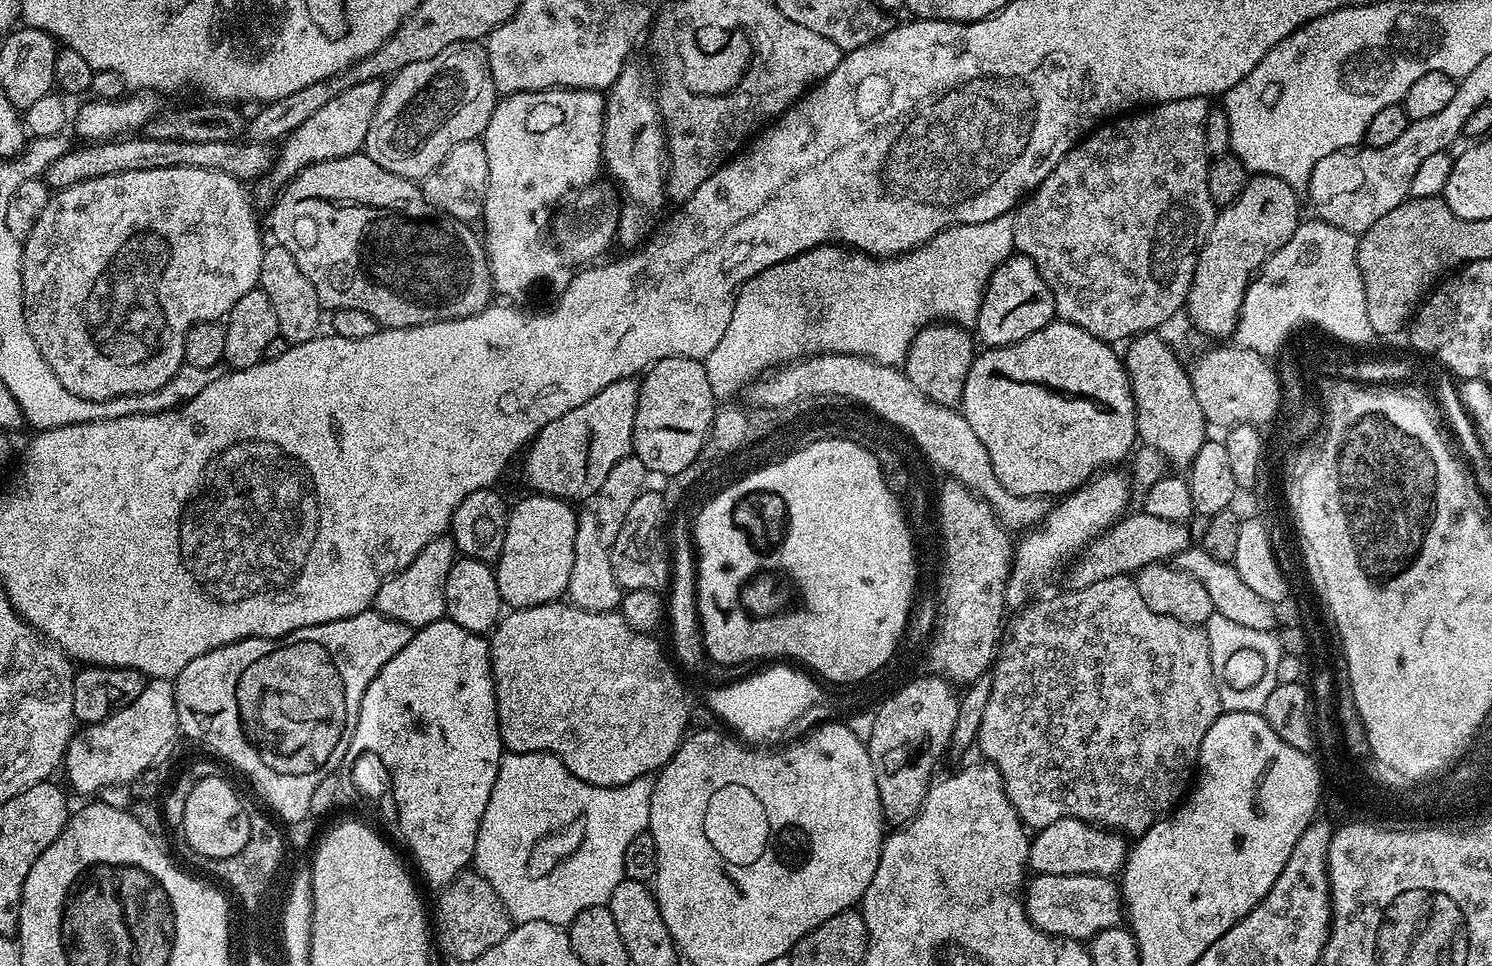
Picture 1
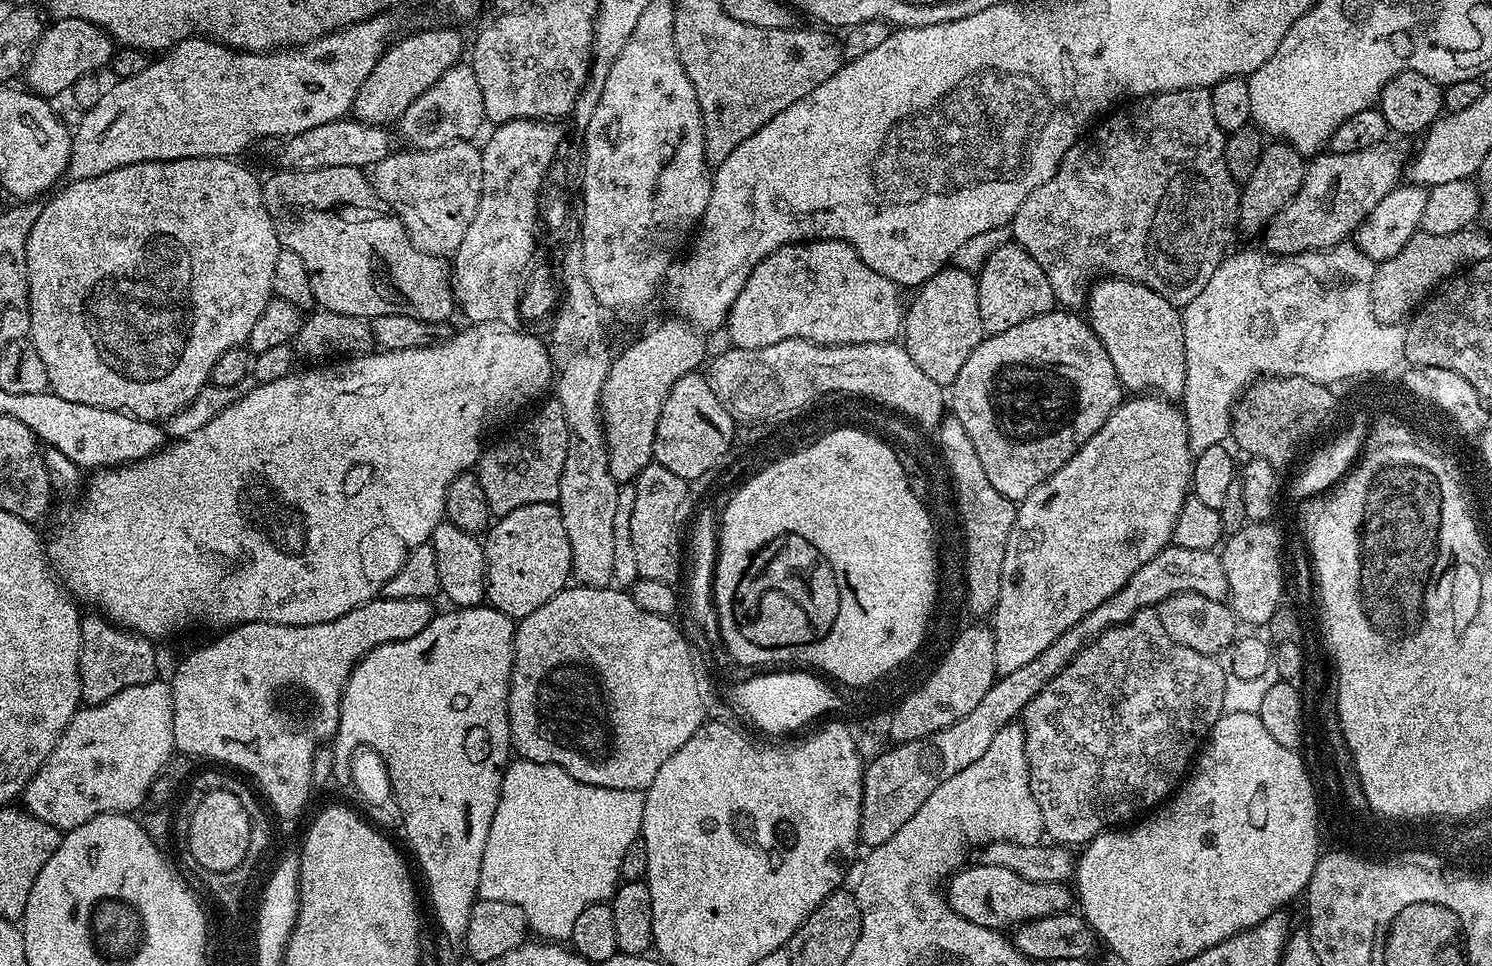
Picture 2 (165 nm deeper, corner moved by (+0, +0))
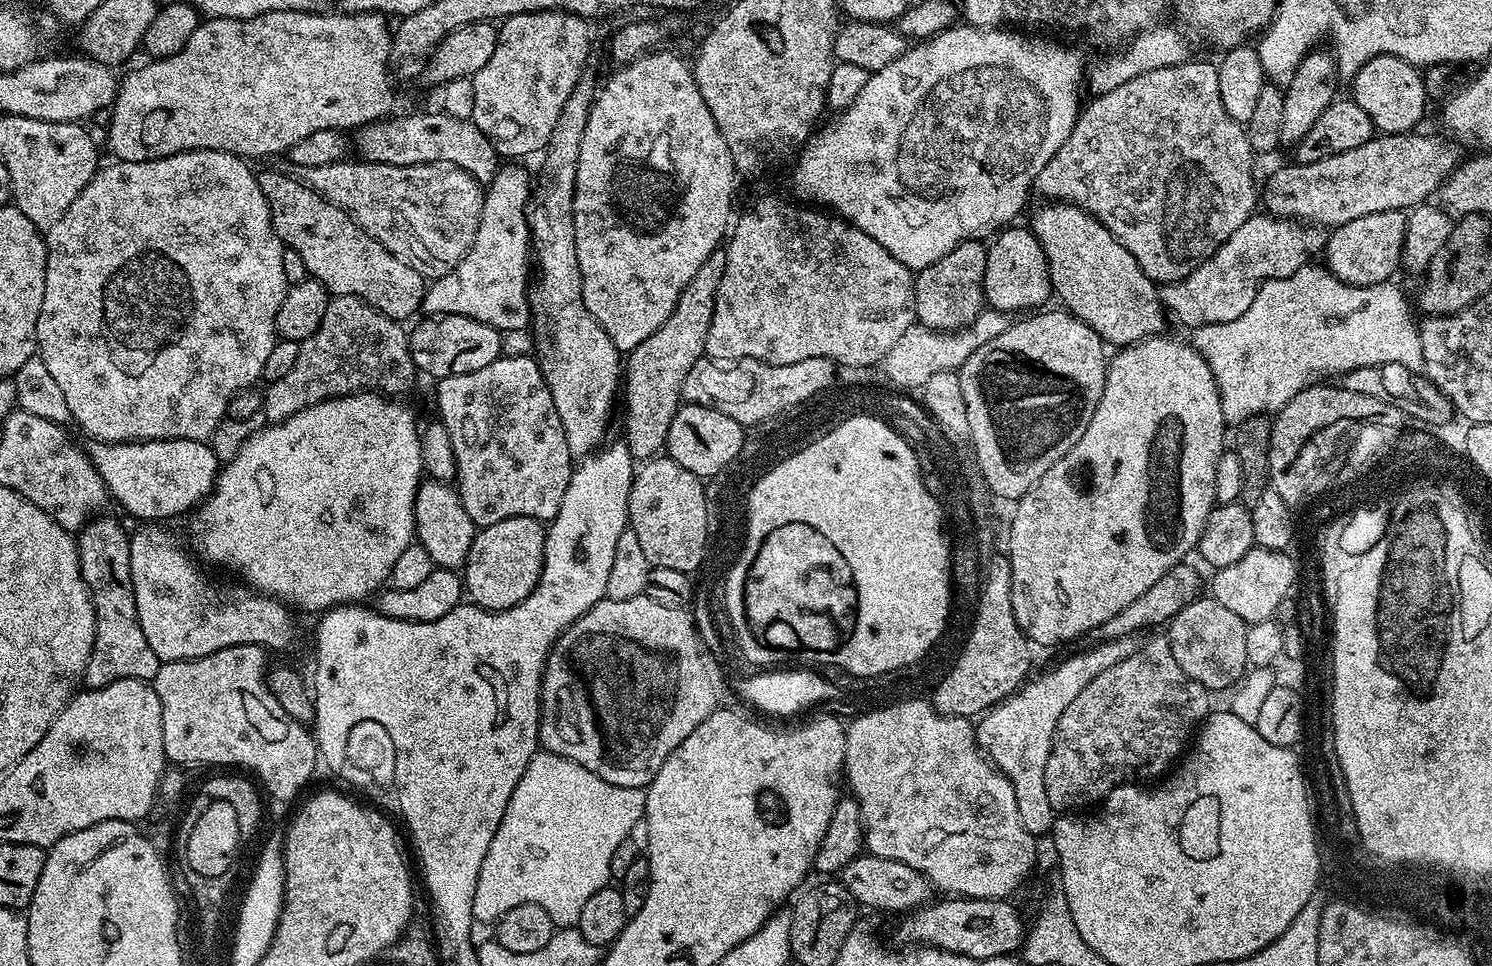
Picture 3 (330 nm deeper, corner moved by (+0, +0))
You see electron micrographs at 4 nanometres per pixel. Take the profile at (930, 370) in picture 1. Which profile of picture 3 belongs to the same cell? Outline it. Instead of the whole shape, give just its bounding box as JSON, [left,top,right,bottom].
[916,240,988,332]

